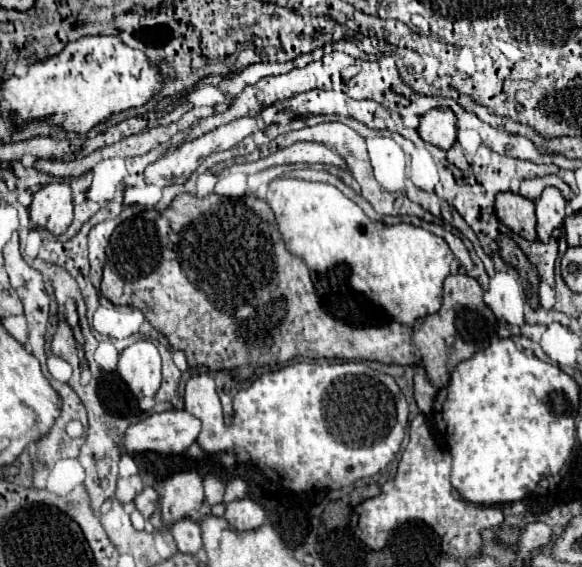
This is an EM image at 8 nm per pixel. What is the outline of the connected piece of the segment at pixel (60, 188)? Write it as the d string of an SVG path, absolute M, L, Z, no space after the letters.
M50 183L32 195L30 221L54 235L62 235L72 223L72 189L68 183Z

